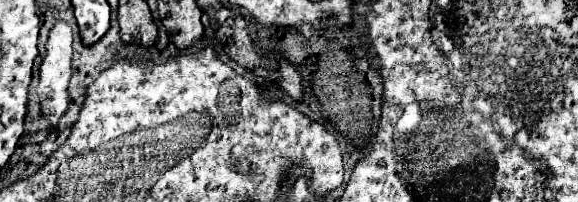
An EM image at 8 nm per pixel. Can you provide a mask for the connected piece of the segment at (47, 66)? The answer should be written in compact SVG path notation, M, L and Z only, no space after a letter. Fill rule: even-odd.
M56 20L46 42L46 58L40 64L38 98L42 114L52 126L58 126L60 116L68 108L68 82L72 76L72 30L64 20Z

